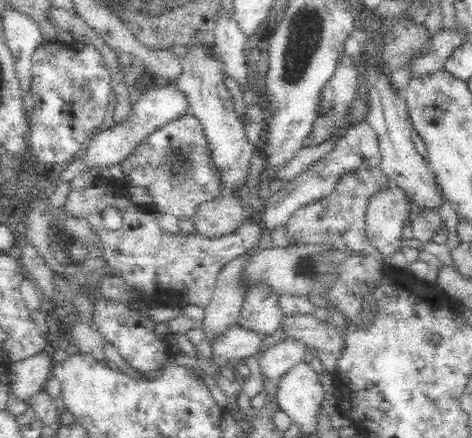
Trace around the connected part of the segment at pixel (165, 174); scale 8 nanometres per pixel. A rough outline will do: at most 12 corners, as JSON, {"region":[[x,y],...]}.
{"region":[[189,111],[119,164],[158,211],[192,217],[219,194]]}

